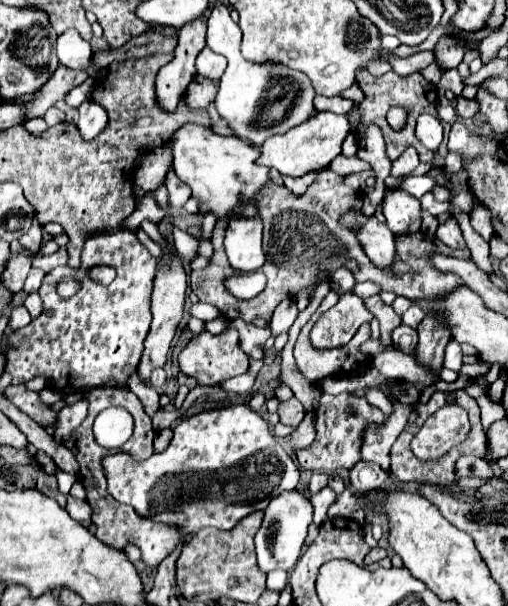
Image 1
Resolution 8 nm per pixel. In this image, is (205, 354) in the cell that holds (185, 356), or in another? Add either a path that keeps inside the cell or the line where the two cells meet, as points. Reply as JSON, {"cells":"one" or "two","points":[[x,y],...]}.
{"cells":"one","points":[[195,355]]}

